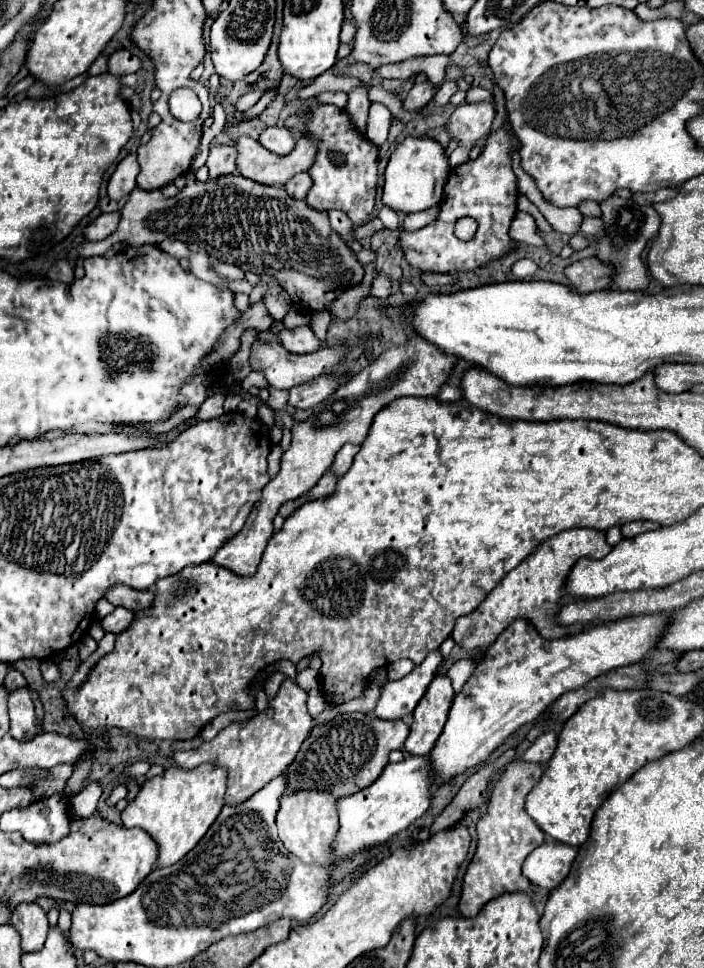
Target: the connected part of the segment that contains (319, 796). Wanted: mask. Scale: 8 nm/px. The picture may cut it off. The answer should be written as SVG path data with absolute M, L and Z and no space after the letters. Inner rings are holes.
M323 790L283 792L279 800L279 812L277 812L277 830L279 830L279 840L291 854L295 854L307 864L309 862L323 864L331 856L329 848L339 830L337 800L333 798L333 794Z

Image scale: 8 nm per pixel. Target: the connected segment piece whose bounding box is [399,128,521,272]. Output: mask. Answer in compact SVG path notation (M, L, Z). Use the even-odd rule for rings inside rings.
M499 128L489 134L487 144L479 154L479 158L467 160L465 164L451 170L443 192L439 218L425 228L413 232L403 230L399 234L399 244L403 248L405 260L413 268L421 272L461 272L485 266L487 262L499 258L501 254L505 256L507 252L511 252L509 226L517 214L517 196L519 196L517 176L513 174L511 168L511 154L513 150L519 148L521 148L519 138L513 132ZM465 216L471 216L479 224L475 238L469 242L463 242L453 234L455 222Z

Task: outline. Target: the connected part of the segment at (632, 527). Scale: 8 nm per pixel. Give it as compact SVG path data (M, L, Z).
M627 522L627 524L623 524L621 526L621 534L623 534L623 538L633 538L633 536L637 536L637 534L643 534L643 532L647 532L647 530L655 530L659 524L655 524L655 522Z

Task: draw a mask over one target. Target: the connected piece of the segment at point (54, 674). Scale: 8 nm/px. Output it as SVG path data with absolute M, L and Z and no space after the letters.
M43 662L41 664L41 674L43 674L43 680L45 682L53 682L59 678L59 668L55 662Z

